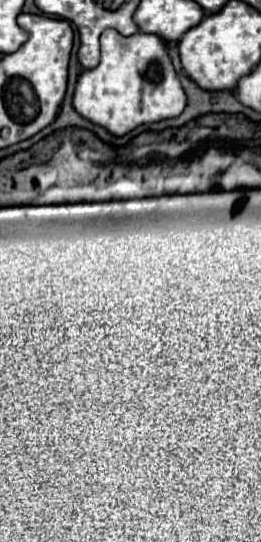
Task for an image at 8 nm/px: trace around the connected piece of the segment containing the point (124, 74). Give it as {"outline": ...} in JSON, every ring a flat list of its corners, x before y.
{"outline":[[113,28,101,34,99,66,81,72,73,94,73,108,113,136,125,136,139,124,175,118,185,110,185,104,187,96,171,64,165,42,157,34,137,32,133,36,121,36]]}

